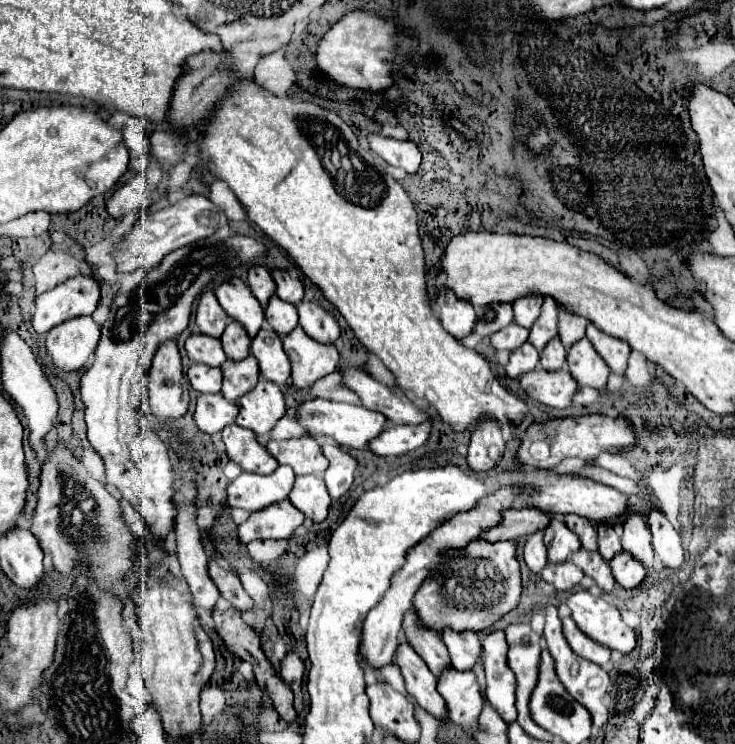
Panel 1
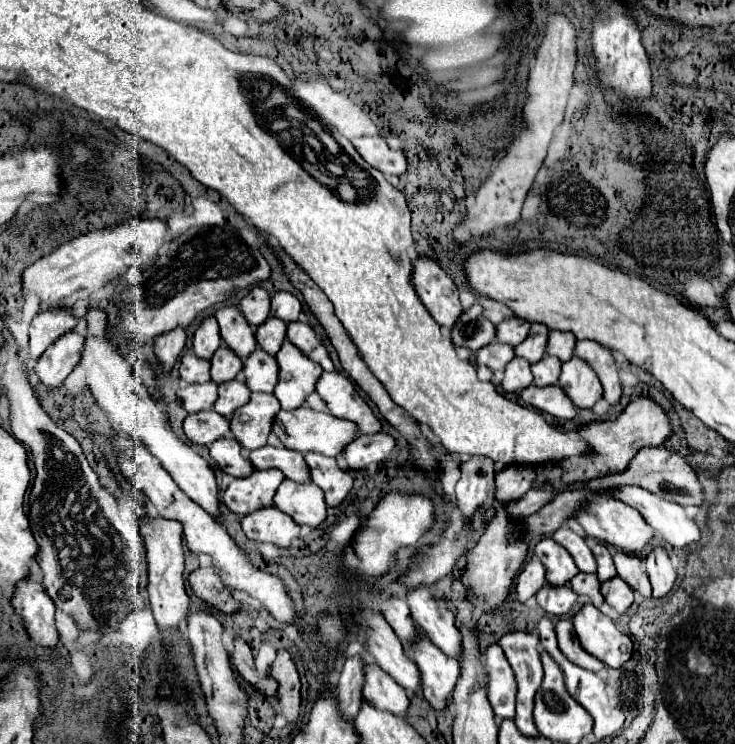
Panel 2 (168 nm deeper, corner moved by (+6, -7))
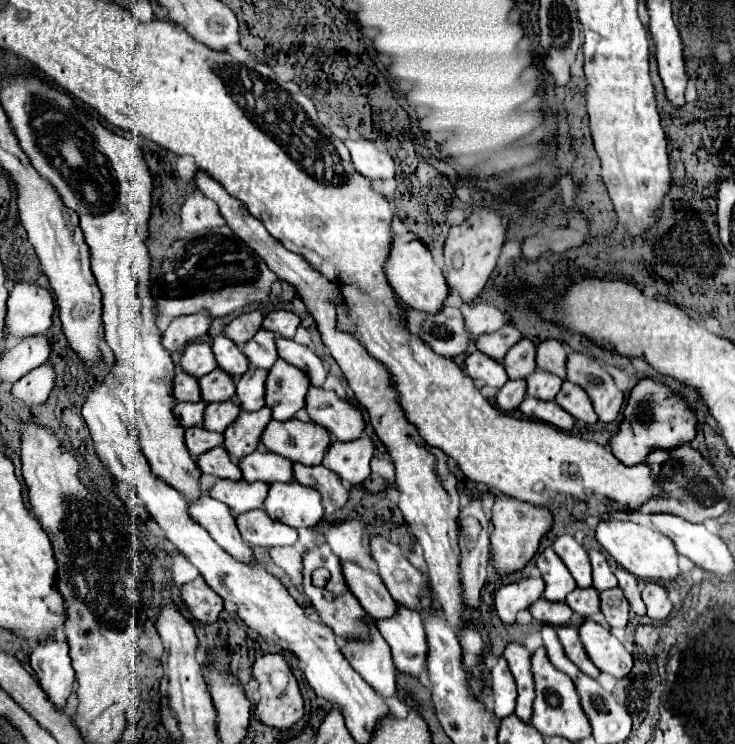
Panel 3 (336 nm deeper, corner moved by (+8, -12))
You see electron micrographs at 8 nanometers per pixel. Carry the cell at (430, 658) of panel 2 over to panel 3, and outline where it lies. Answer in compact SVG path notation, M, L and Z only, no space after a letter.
M397 604L397 614L375 620L385 642L391 646L393 662L401 672L419 676L425 666L425 630L421 614Z

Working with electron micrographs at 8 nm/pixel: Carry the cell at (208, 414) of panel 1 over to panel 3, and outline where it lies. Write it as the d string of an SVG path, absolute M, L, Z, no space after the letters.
M201 426L185 430L185 446L187 446L189 454L199 456L199 454L203 454L215 446L221 446L221 444L223 444L223 434L209 432Z

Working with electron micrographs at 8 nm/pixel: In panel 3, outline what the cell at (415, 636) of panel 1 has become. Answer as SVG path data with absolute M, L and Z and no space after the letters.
M341 562L341 570L351 594L359 600L363 610L373 618L389 618L395 614L397 606L385 588L381 576L373 570L361 568L355 562Z

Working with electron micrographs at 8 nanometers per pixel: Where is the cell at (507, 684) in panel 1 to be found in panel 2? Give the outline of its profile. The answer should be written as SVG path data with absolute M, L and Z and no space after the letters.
M493 643L485 651L485 673L487 673L487 697L493 713L501 719L515 717L515 675L503 655L503 649Z

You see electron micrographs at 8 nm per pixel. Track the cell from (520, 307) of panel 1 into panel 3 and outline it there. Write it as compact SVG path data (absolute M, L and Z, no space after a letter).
M503 326L497 332L491 334L481 334L475 340L475 348L487 356L491 356L493 360L501 360L507 350L517 344L517 340L521 340L521 332L515 326Z

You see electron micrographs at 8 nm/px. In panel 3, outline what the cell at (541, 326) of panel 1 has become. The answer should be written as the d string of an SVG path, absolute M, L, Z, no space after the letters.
M521 338L501 360L505 366L505 372L509 376L509 380L519 380L519 378L527 378L529 374L533 374L537 370L535 364L535 344L527 338Z

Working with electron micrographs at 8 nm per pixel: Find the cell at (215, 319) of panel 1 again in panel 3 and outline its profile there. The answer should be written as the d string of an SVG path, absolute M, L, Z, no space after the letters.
M191 342L183 350L181 356L181 370L193 378L201 378L209 374L213 368L217 368L217 362L213 360L213 352L209 352L209 344L205 342Z

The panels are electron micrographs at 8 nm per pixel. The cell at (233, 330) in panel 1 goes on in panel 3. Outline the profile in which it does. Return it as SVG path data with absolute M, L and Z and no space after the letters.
M213 370L207 376L199 380L201 388L201 400L211 404L211 402L225 402L233 398L233 380L225 376L221 370Z

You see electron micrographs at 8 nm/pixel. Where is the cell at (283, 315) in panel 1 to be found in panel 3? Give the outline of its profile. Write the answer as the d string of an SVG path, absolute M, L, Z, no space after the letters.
M259 330L245 346L243 346L243 354L249 360L249 366L253 368L263 368L269 370L277 356L277 348L275 348L275 336L271 332Z

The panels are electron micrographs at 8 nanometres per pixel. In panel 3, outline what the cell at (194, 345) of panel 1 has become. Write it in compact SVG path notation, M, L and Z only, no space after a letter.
M177 372L173 380L171 396L177 402L197 402L199 400L199 382L193 376L185 376L185 372Z

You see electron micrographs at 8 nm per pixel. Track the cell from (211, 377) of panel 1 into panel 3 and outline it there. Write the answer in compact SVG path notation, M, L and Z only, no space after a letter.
M177 402L173 406L173 414L183 428L191 428L191 426L201 424L203 422L203 410L205 410L205 402L195 402L195 404Z

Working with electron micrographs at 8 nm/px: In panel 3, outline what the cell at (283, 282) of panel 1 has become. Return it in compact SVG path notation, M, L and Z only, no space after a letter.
M273 310L265 316L261 328L275 332L283 338L293 338L295 336L295 328L299 326L299 318L293 312L287 310Z

